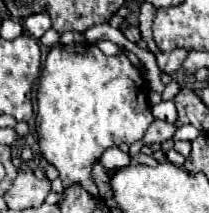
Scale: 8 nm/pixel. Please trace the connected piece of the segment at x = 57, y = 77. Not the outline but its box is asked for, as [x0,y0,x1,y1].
[37,44,153,196]

